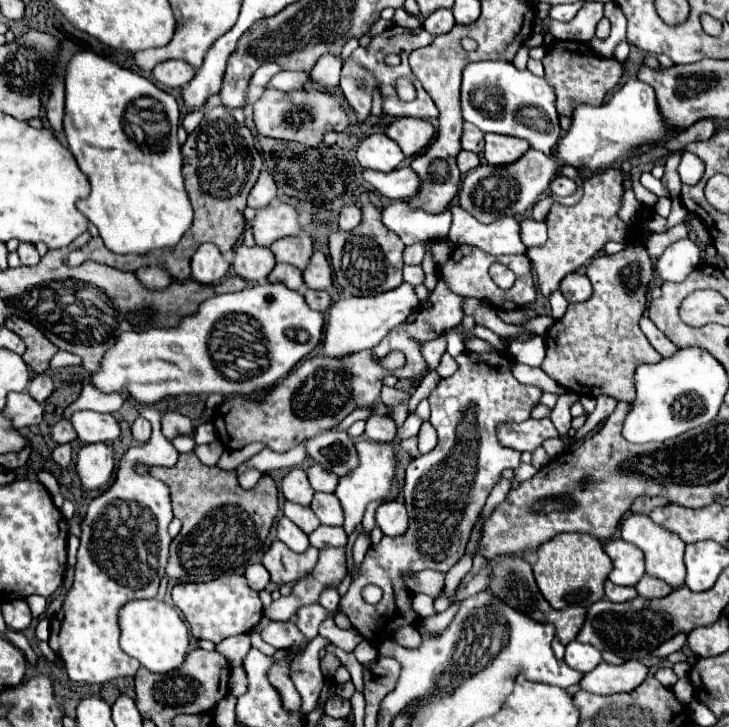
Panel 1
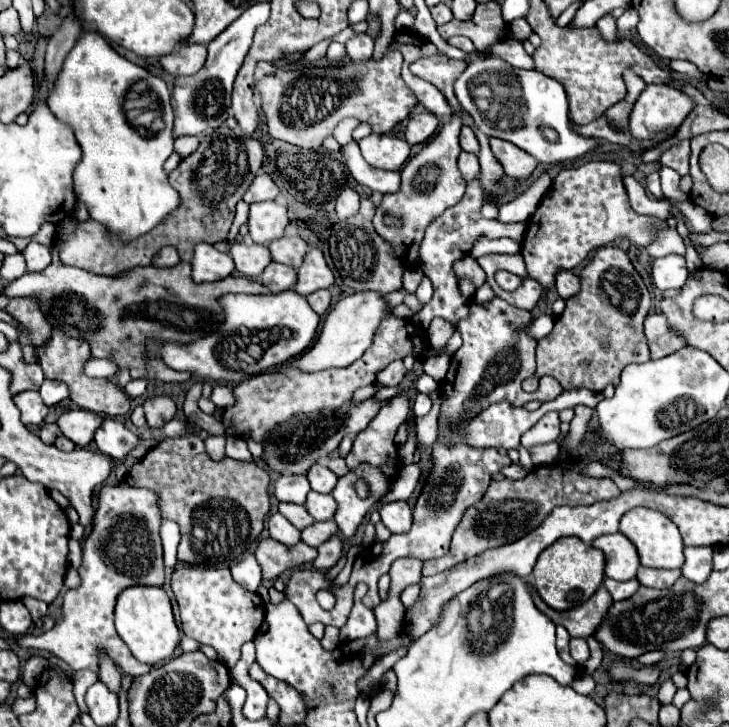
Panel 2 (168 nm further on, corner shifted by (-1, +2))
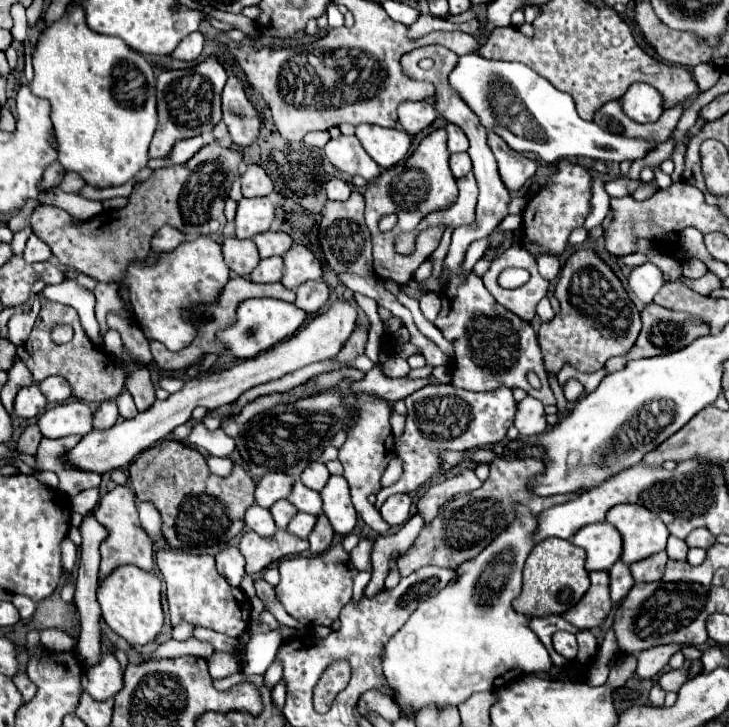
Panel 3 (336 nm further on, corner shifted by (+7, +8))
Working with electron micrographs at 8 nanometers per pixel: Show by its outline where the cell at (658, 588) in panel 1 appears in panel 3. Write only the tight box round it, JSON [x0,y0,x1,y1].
[630,553,668,581]

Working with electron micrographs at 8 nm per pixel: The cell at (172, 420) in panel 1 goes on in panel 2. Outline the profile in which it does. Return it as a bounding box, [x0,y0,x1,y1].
[144,395,176,427]

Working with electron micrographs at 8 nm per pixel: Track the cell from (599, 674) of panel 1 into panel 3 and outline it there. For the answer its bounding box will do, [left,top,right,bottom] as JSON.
[636,645,682,679]

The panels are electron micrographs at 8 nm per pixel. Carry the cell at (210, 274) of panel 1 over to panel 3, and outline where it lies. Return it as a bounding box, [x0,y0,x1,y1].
[124,237,230,351]

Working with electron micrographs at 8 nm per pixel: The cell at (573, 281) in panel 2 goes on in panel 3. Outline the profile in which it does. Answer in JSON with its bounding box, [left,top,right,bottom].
[538,255,560,281]

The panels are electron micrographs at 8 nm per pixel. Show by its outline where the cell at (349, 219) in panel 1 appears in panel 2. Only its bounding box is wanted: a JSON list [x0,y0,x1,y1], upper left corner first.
[336,189,358,219]

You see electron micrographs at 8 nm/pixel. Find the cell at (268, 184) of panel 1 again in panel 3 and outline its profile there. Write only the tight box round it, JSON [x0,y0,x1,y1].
[242,165,272,197]

